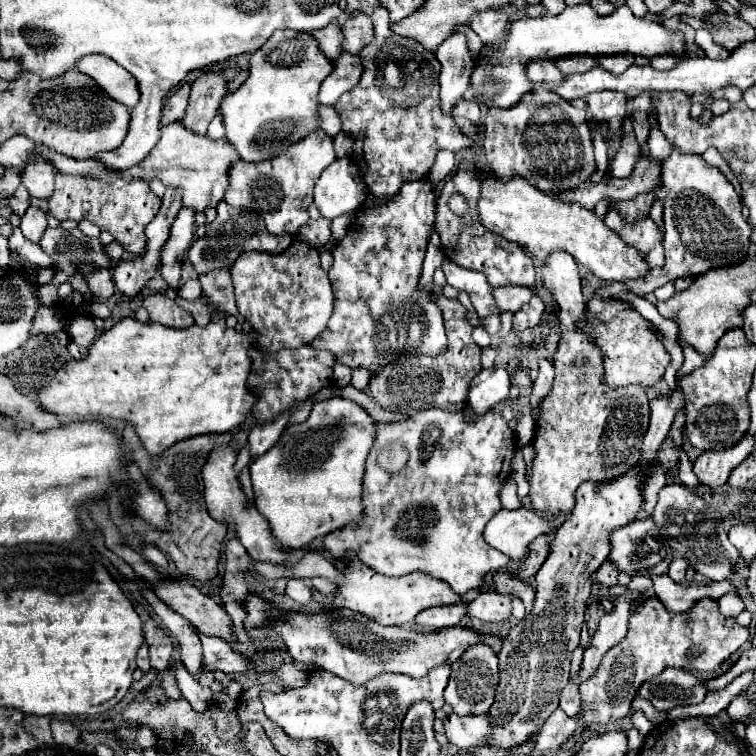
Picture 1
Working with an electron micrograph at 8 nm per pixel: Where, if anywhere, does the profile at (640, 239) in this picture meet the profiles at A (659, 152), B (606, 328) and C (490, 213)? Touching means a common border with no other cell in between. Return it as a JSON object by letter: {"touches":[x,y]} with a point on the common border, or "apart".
{"A":"apart","B":"apart","C":{"touches":[627,243]}}

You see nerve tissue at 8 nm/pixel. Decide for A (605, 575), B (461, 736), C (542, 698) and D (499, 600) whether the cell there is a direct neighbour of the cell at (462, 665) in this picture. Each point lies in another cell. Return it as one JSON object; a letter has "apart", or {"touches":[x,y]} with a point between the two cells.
{"A":"apart","B":{"touches":[469,715]},"C":{"touches":[497,684]},"D":"apart"}

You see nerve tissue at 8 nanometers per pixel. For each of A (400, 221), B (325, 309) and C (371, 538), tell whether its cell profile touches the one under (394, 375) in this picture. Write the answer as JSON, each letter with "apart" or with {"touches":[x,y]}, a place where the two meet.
{"A":{"touches":[443,325]},"B":"apart","C":{"touches":[436,408]}}

